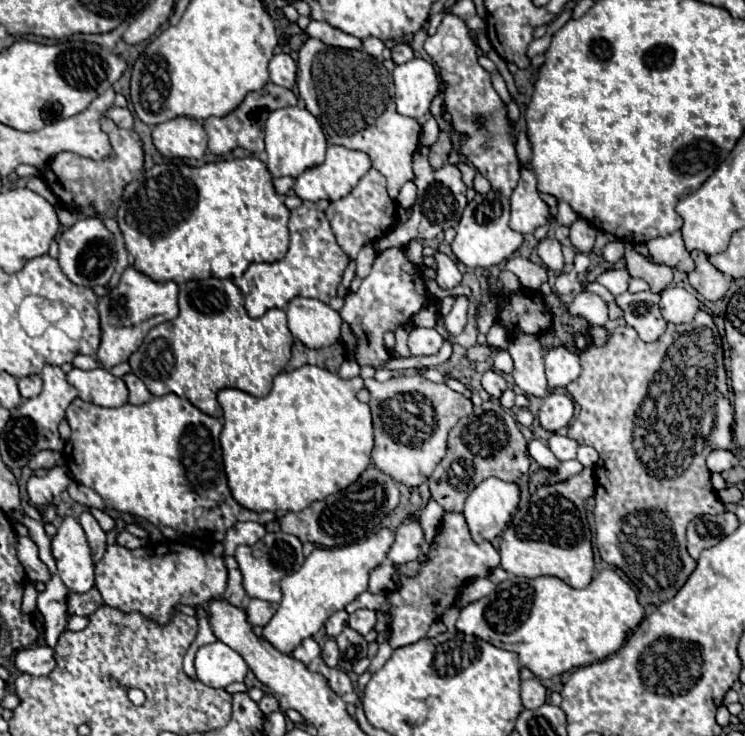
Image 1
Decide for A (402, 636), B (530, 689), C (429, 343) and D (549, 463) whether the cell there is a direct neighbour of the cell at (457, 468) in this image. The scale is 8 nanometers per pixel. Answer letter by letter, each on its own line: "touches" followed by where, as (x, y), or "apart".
A: touches (452, 511)
B: apart
C: apart
D: touches (528, 452)

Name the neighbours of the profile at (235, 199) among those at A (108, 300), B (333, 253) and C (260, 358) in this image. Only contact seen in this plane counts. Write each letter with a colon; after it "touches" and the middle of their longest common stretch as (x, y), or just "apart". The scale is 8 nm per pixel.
A: touches (150, 276)
B: touches (277, 259)
C: touches (207, 277)

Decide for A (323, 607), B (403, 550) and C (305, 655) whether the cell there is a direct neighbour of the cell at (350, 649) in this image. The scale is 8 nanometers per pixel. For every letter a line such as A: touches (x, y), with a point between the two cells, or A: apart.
A: apart
B: apart
C: apart

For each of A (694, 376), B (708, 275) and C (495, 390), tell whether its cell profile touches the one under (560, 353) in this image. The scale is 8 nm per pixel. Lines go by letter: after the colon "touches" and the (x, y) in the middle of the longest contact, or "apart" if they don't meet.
A: touches (578, 374)
B: apart
C: apart

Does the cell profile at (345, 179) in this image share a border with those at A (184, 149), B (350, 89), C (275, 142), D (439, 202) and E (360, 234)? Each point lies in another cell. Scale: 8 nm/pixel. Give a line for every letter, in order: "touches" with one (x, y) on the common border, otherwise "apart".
A: apart
B: touches (354, 149)
C: touches (315, 165)
D: apart
E: touches (352, 188)

